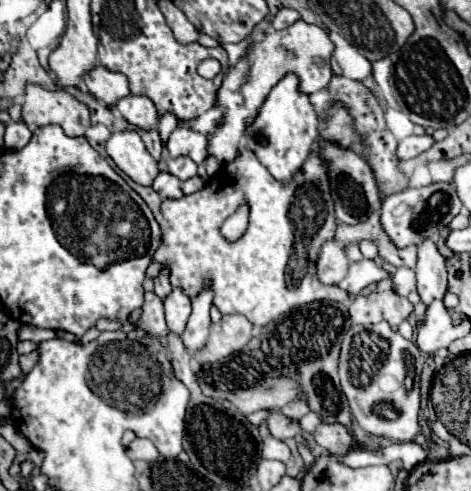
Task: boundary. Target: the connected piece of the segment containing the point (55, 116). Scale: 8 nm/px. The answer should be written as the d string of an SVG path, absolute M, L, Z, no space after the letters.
M28 84L26 102L22 106L22 120L28 128L58 124L68 136L84 136L90 126L90 110L64 90L44 90Z

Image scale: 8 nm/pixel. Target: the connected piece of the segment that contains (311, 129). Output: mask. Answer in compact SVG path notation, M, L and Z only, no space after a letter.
M286 74L268 94L260 112L244 132L244 144L256 154L256 158L268 168L268 172L288 184L292 174L298 172L318 140L318 116L308 98L298 90L298 76Z

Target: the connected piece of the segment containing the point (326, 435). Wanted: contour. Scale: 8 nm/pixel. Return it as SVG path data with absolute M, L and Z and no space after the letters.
M320 424L314 432L316 442L332 454L346 454L354 448L354 438L342 424Z

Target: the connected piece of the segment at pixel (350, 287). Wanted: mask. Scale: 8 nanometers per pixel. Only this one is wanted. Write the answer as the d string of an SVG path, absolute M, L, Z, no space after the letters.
M362 260L362 262L356 262L356 264L350 266L348 276L338 286L348 292L350 300L354 300L354 296L360 294L364 288L368 288L374 282L378 282L382 278L388 278L388 276L390 274L382 268L378 268L374 260Z

